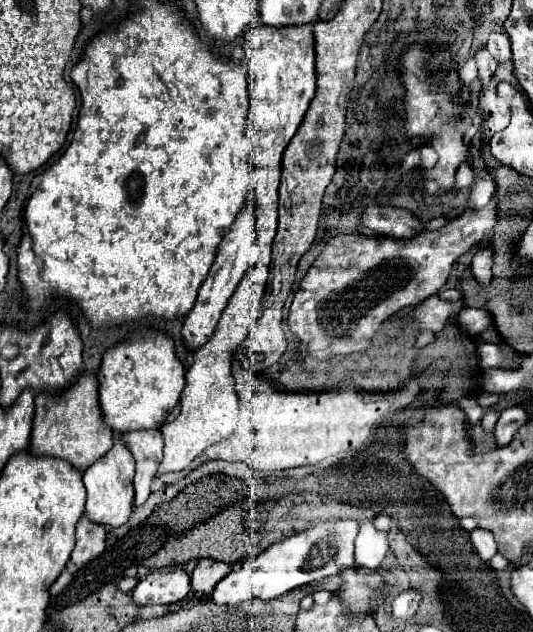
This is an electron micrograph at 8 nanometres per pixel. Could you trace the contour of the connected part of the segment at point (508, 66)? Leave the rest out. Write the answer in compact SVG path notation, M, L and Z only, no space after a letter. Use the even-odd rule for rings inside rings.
M504 62L504 64L498 64L494 76L492 76L492 82L500 82L500 80L506 80L510 84L516 86L516 76L512 74L512 62Z

